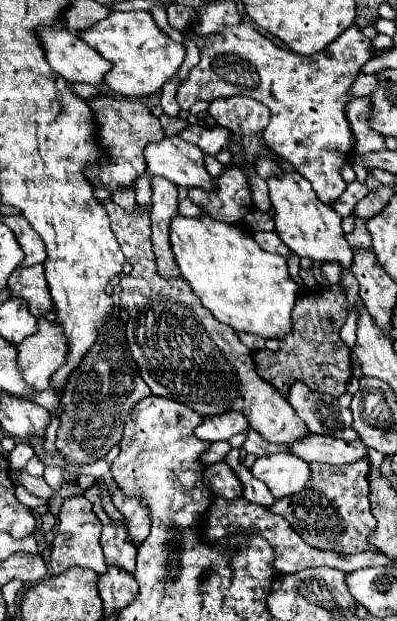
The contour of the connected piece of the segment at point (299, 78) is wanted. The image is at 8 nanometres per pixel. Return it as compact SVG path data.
M248 22L226 26L212 36L198 36L192 30L184 30L184 32L188 34L188 38L198 42L200 62L190 70L188 78L178 86L178 94L176 94L178 106L182 110L188 110L198 100L212 102L216 98L234 96L234 94L244 94L262 102L270 110L270 124L264 130L266 144L276 154L292 162L294 168L314 184L314 192L324 204L334 202L346 188L346 182L340 178L340 168L350 160L350 154L354 148L354 138L344 114L344 106L350 100L348 96L350 84L360 74L362 64L370 60L370 50L372 50L370 40L360 32L360 28L356 24L350 26L348 30L344 30L344 34L340 34L340 38L336 38L324 50L312 56L298 56L296 52L278 48L258 30L254 30L254 26Z

